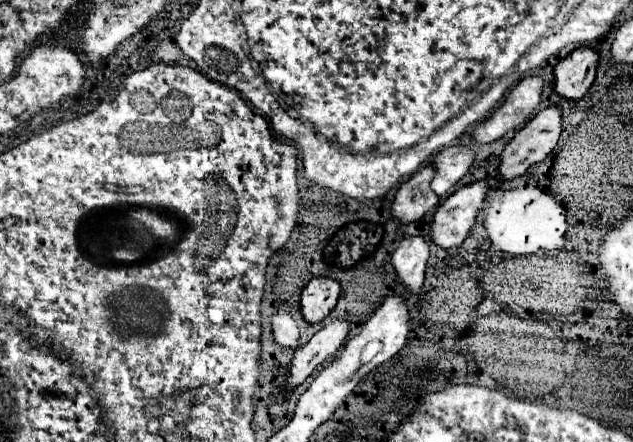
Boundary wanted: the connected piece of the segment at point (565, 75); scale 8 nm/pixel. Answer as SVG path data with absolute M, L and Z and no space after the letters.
M588 47L572 51L554 67L554 93L568 101L582 99L596 75L598 53Z

